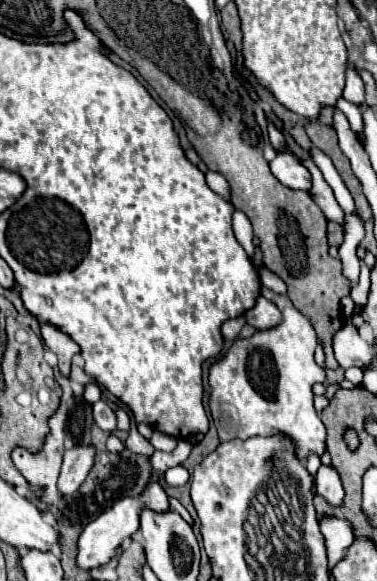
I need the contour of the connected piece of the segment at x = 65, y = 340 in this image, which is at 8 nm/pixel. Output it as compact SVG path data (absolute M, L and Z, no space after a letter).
M43 323L43 325L41 325L41 335L43 335L45 345L57 355L61 375L63 375L63 377L69 377L71 359L73 359L73 355L79 353L77 343L73 343L69 335L65 335L63 331L59 331L57 327L53 327L53 325L49 325L49 323Z

